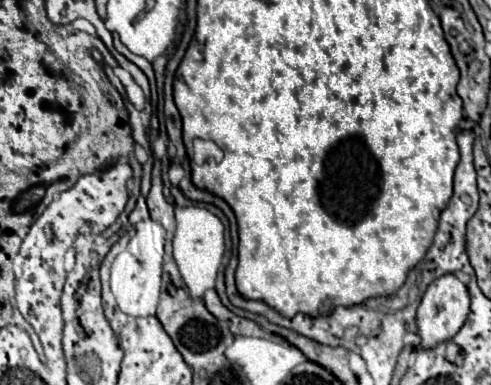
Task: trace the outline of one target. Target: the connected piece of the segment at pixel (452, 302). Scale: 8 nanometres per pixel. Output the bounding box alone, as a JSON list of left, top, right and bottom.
[416,273,470,347]

